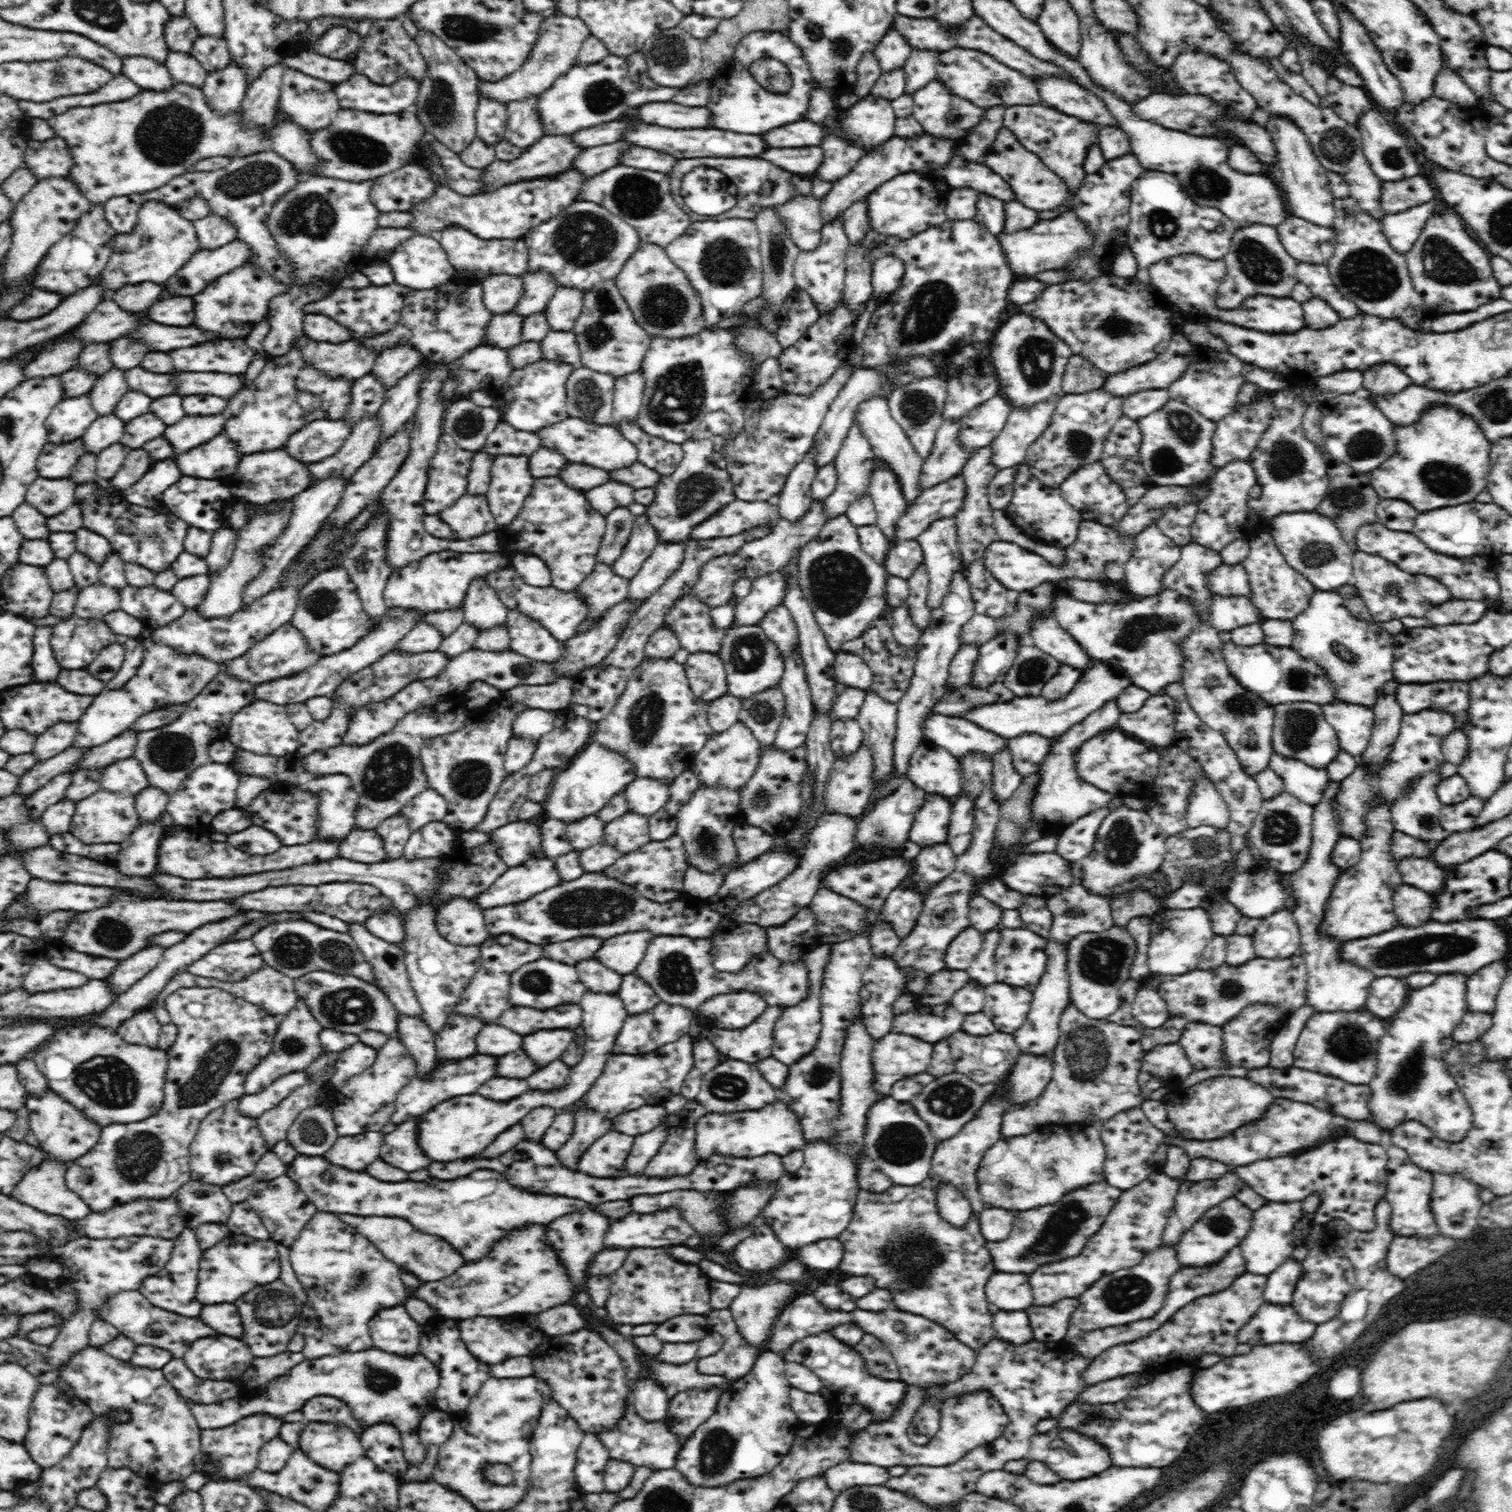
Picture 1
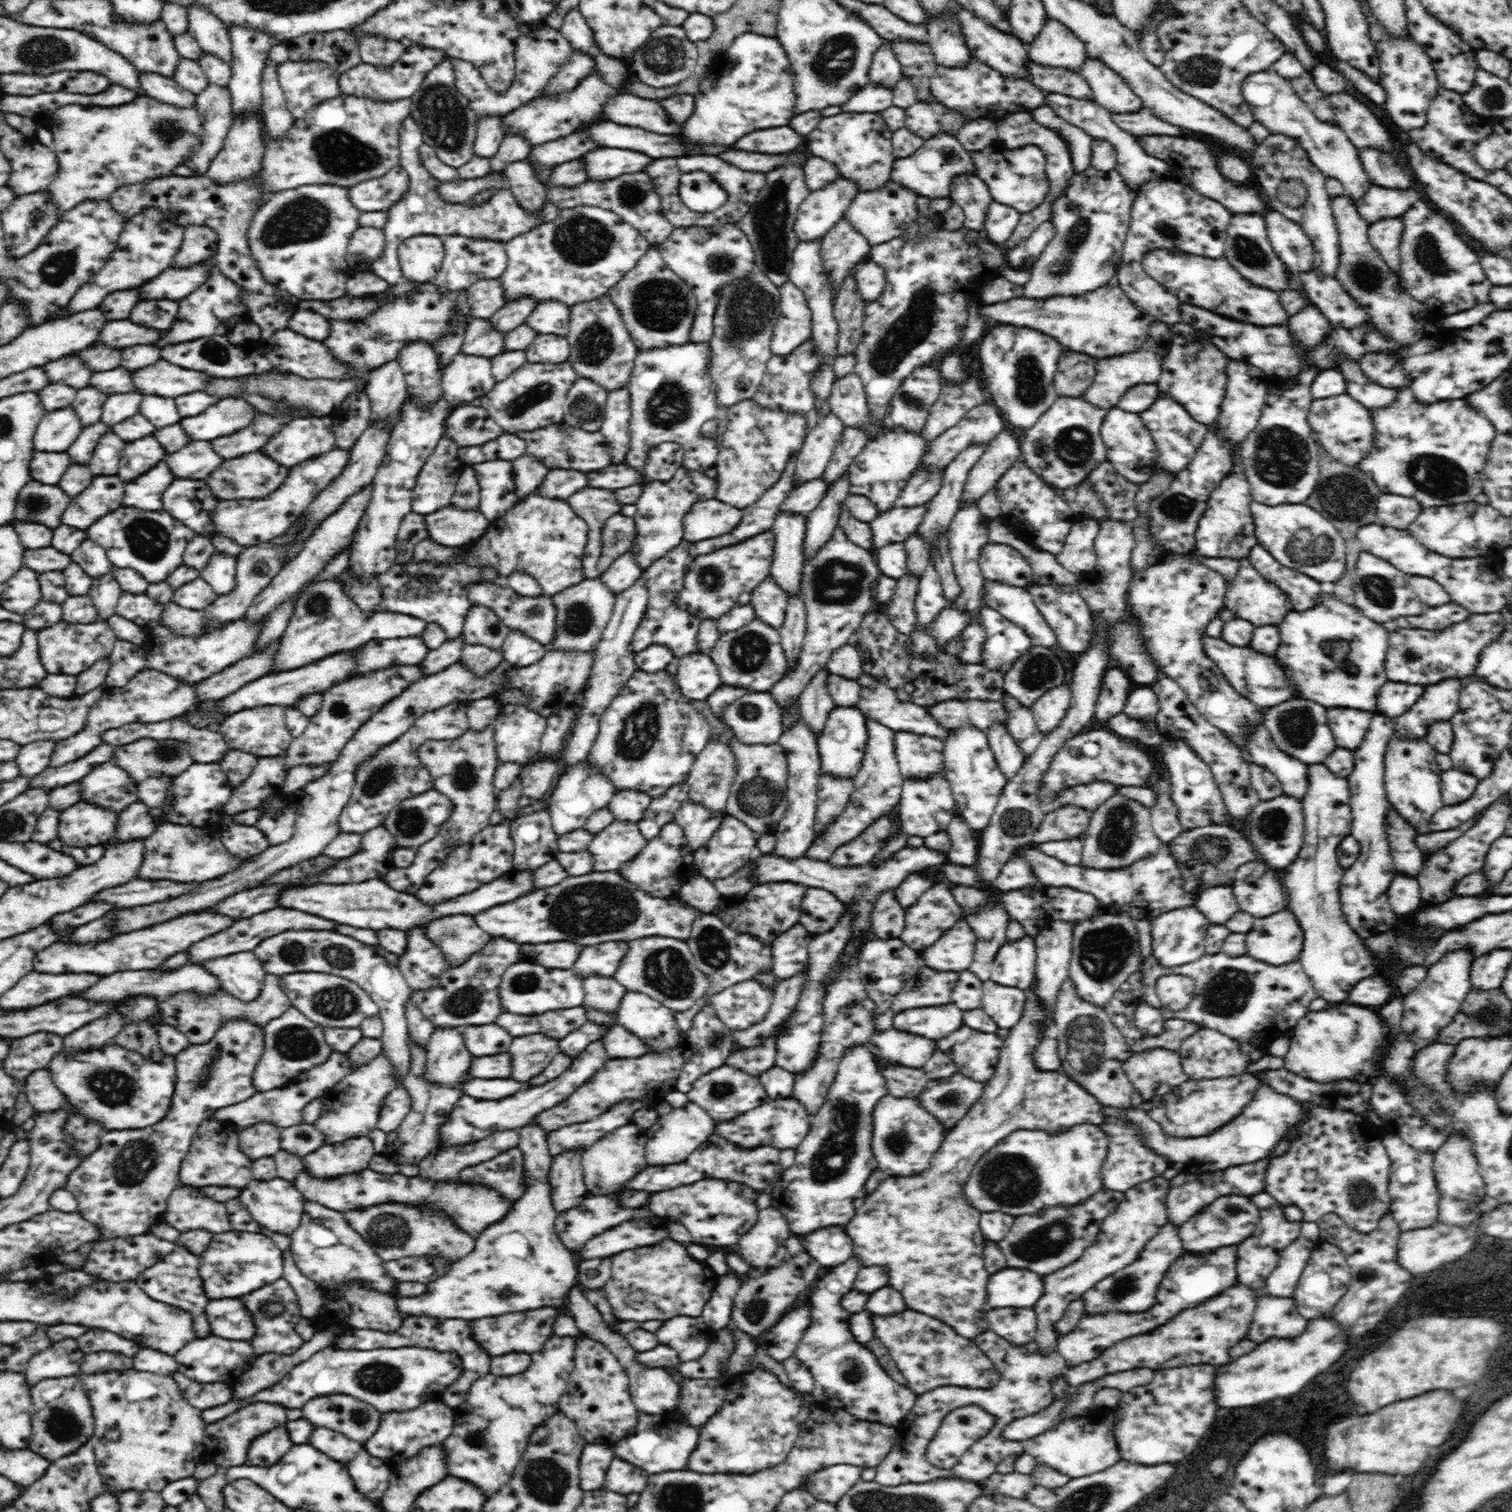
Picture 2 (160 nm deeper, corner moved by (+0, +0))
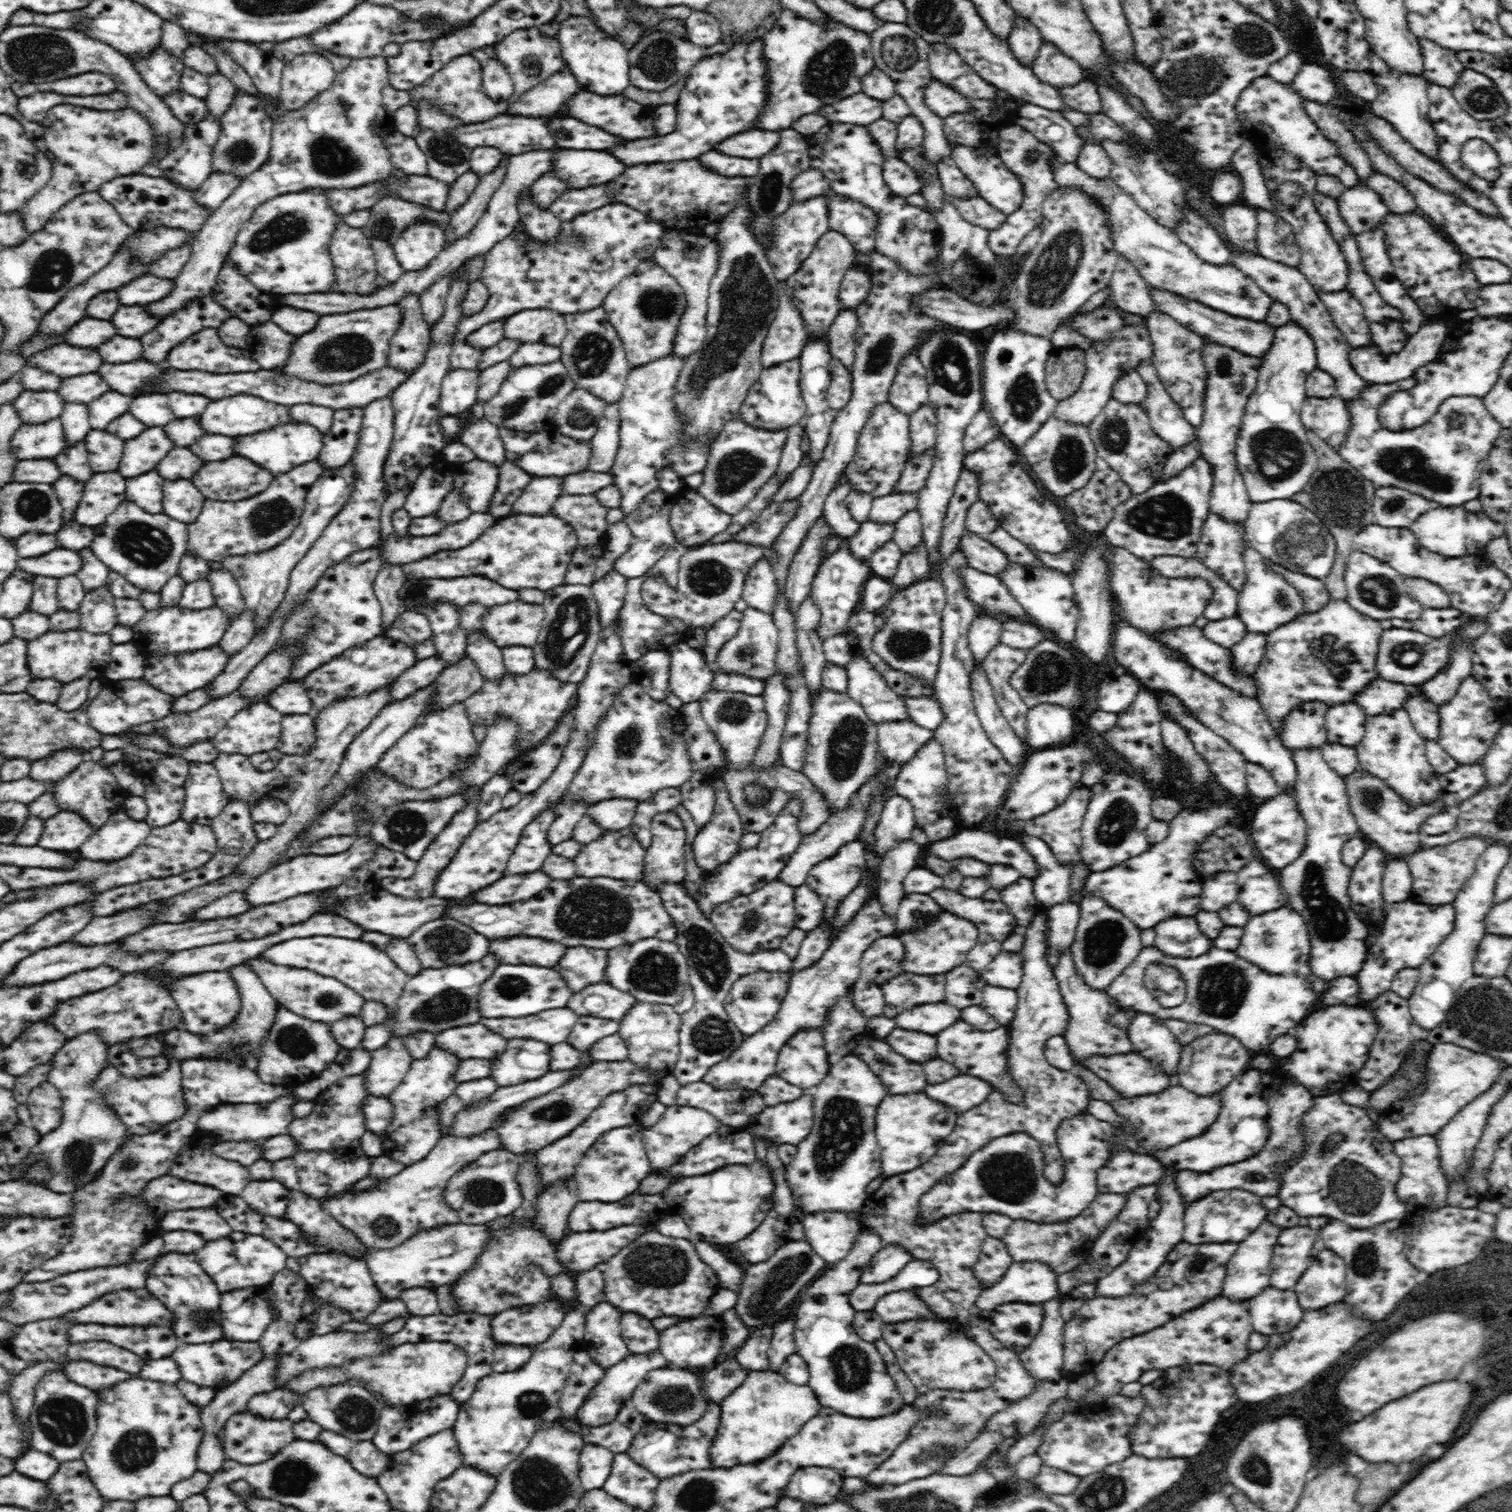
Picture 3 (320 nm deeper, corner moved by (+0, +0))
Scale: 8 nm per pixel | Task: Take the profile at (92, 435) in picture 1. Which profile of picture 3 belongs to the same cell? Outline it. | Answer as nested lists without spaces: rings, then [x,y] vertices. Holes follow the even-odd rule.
[[[84,440],[66,446],[53,458],[53,461],[58,465],[61,475],[71,476],[84,484],[94,473],[89,465],[89,454]]]

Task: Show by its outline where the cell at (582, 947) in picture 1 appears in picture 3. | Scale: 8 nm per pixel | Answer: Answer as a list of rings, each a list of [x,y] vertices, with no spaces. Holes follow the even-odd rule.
[[[516,936],[516,938],[502,938],[502,940],[490,940],[492,946],[488,952],[494,954],[499,964],[527,964],[528,966],[546,966],[553,968],[566,952],[562,944],[546,942],[542,938],[530,938],[530,936]]]

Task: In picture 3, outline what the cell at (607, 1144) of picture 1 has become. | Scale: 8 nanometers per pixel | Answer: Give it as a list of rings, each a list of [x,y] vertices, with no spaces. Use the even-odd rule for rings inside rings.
[[[638,1122],[624,1128],[614,1128],[608,1134],[602,1133],[583,1154],[584,1158],[576,1166],[576,1186],[579,1202],[616,1202],[636,1192],[640,1182],[650,1174],[652,1167],[644,1152],[644,1126]]]

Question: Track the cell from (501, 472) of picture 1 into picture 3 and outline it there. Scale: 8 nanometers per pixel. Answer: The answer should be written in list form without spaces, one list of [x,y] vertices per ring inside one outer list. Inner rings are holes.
[[[474,459],[458,464],[453,489],[467,502],[472,513],[487,512],[492,495],[498,486],[499,467]]]

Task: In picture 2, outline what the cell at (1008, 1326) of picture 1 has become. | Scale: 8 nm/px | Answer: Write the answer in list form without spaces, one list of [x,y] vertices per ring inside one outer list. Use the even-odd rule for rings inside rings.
[[[996,1308],[986,1316],[990,1330],[1014,1346],[1022,1346],[1036,1336],[1036,1312],[1032,1308]]]

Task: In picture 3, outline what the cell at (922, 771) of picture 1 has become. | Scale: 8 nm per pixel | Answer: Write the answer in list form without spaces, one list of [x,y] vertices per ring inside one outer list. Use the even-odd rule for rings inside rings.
[[[897,720],[878,723],[876,738],[884,757],[899,766],[906,766],[906,762],[910,762],[916,752],[935,737],[932,730],[924,729],[910,720]]]

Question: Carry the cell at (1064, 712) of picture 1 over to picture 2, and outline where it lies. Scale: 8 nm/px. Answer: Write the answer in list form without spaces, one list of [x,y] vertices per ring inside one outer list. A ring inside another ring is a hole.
[[[945,700],[925,707],[944,729],[958,729],[959,726],[970,723],[977,730],[987,733],[990,725],[1000,723],[1007,725],[1007,712],[1004,702],[994,700],[965,701]]]

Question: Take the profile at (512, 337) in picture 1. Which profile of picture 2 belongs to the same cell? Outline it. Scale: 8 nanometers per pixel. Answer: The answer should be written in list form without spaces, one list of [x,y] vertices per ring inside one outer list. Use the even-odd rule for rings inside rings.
[[[472,319],[467,325],[465,338],[460,352],[470,356],[491,358],[502,354],[506,334],[492,327],[488,319]]]

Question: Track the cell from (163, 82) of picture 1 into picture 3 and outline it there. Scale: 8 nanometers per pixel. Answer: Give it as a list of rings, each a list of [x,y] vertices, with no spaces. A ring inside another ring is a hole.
[[[182,90],[162,96],[162,101],[174,113],[174,116],[183,123],[200,122],[206,117],[209,110],[205,99],[196,98]]]

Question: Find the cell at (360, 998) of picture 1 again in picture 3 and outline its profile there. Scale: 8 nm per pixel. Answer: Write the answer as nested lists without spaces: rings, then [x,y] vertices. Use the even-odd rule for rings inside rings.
[[[260,956],[245,960],[241,965],[249,966],[261,978],[279,1007],[316,1022],[331,1024],[342,1018],[360,1016],[366,1002],[363,996],[339,979],[326,977],[313,970],[274,965]]]

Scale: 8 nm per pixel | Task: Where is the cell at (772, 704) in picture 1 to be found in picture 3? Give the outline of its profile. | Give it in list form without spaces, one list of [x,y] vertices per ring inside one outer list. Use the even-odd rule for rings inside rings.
[[[708,689],[699,700],[700,714],[708,729],[724,751],[726,763],[736,770],[745,770],[754,760],[756,750],[762,742],[767,725],[767,714],[763,695],[752,696],[741,692]]]

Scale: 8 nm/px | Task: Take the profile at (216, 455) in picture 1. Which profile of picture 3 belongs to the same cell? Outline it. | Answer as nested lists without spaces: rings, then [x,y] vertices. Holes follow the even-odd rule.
[[[174,448],[158,462],[156,472],[168,481],[175,481],[178,478],[192,478],[192,474],[202,466],[204,462],[188,448]]]

